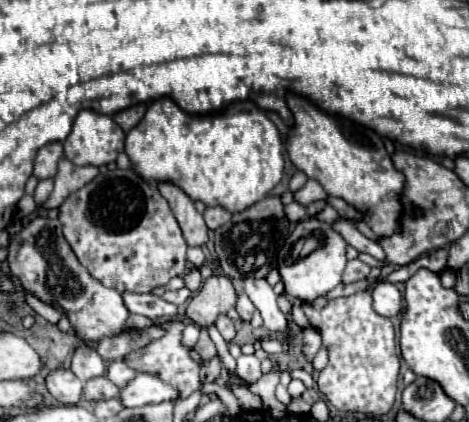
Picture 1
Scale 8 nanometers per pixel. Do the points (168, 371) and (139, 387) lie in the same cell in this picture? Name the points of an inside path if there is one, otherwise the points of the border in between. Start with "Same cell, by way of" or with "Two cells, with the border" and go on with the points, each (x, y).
Two cells, with the border (141, 373), (157, 375), (164, 382), (179, 388), (181, 399)

